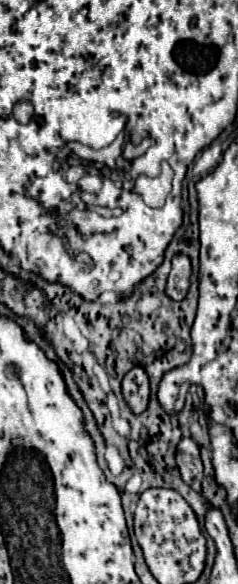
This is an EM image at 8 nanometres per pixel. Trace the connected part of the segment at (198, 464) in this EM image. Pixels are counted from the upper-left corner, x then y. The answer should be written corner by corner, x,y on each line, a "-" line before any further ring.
192,438
180,440
176,462
178,462
178,468
180,468
184,482
190,484
194,490
198,490
204,470
202,470
202,460
200,460
200,448

